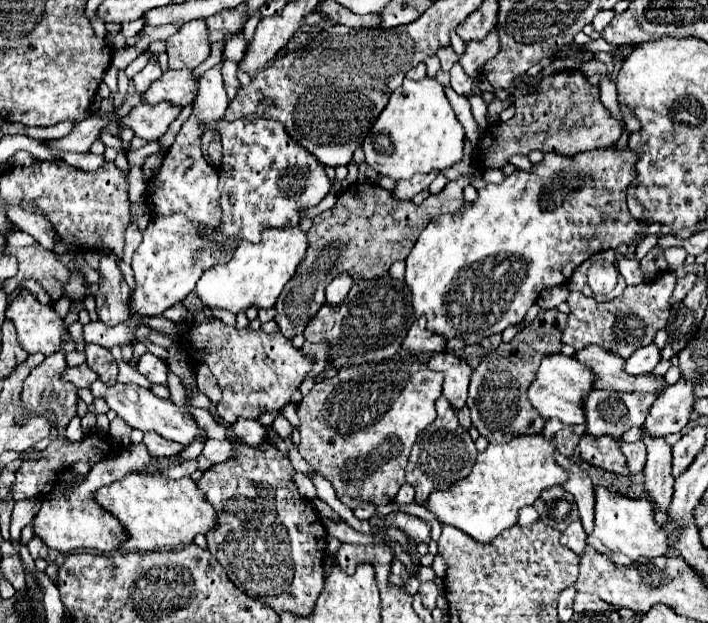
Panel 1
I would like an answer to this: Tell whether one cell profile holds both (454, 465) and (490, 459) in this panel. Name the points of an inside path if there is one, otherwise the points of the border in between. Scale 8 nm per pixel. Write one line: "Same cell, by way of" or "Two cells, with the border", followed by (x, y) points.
Two cells, with the border (425, 506), (432, 493), (437, 492), (437, 490), (449, 490), (452, 485), (465, 479), (472, 472), (479, 452)

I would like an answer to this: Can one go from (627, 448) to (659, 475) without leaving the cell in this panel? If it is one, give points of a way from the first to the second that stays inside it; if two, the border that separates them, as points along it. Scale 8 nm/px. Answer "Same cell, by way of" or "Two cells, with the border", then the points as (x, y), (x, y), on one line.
Two cells, with the border (640, 441), (643, 441), (643, 444), (646, 444), (647, 447), (647, 461), (642, 475)

